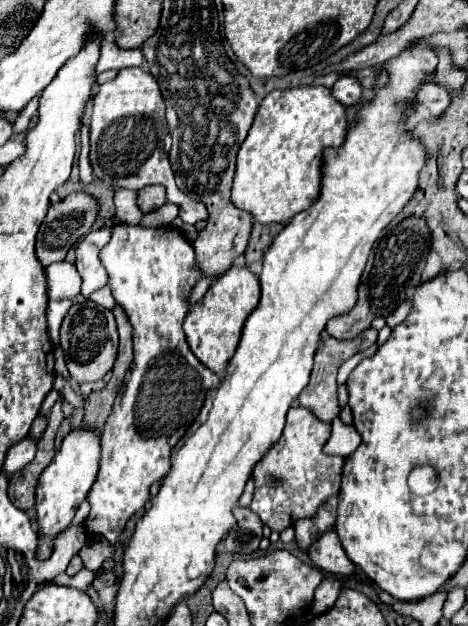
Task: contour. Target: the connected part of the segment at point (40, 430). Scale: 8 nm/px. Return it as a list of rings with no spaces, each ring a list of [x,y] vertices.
[[[38,416],[38,418],[34,420],[34,424],[32,424],[32,428],[30,428],[30,438],[38,442],[38,438],[40,438],[42,434],[44,434],[44,430],[46,430],[46,426],[48,426],[48,418],[46,418],[46,416]]]

